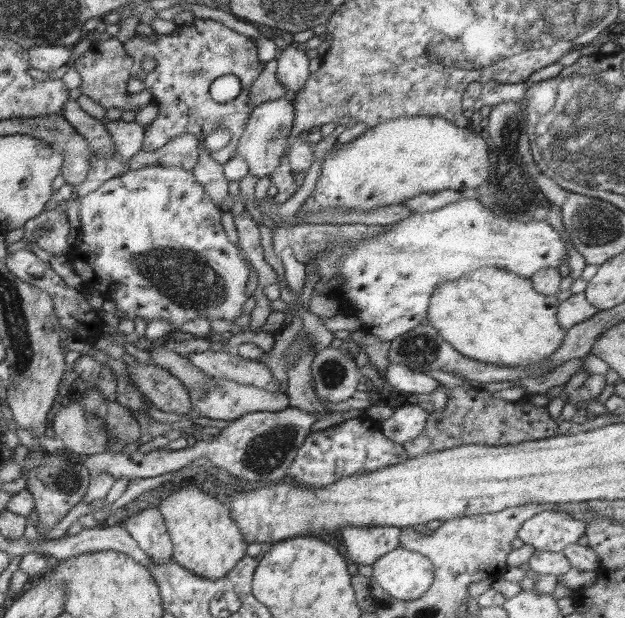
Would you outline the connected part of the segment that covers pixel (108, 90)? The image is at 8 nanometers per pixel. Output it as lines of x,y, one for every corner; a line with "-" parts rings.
116,39
102,41
98,45
91,47
84,55
76,61
76,70
82,78
82,85
79,90
83,95
100,104
104,110
119,109
122,112
134,110
134,108
145,108
152,105
154,97
149,93
146,94
127,94
127,85
131,79
133,58
130,58
124,50
124,45

